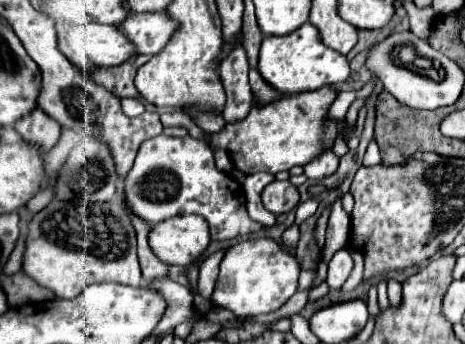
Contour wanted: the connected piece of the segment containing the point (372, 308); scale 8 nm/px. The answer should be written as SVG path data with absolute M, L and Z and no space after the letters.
M372 285L368 291L367 309L369 315L376 318L380 313L377 298L377 285Z

